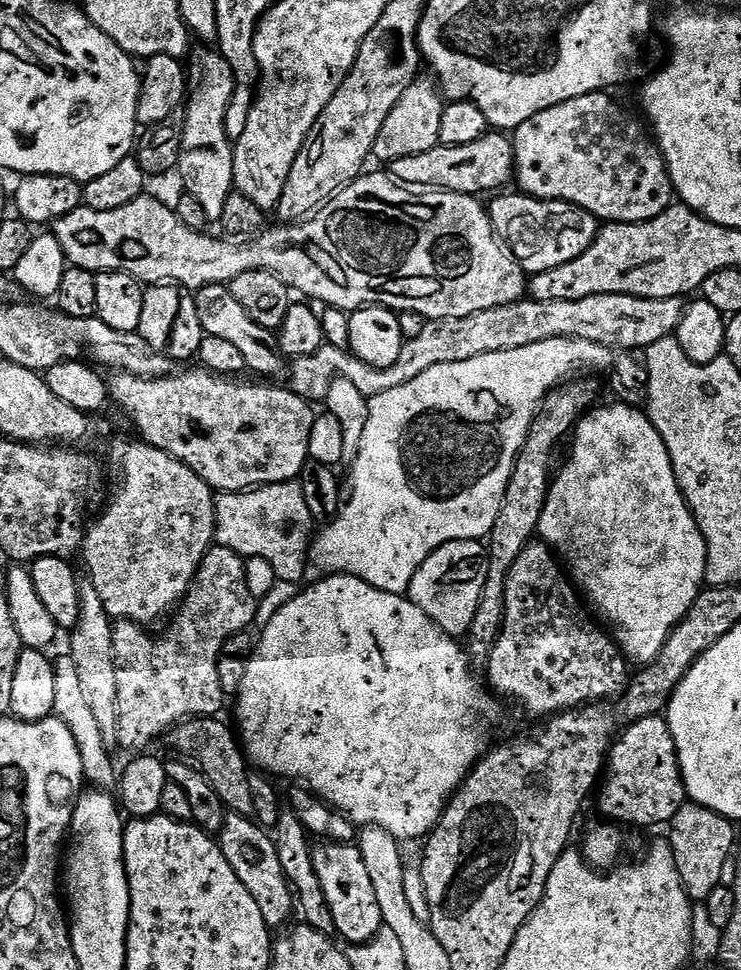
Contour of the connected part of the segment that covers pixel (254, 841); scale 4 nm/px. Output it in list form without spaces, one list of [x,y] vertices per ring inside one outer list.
[[[228,814],[220,827],[218,843],[226,862],[230,862],[230,870],[238,874],[238,882],[242,882],[242,886],[246,886],[250,893],[250,898],[254,898],[254,903],[258,905],[269,929],[283,929],[283,924],[291,918],[292,912],[294,916],[294,893],[282,874],[282,866],[278,863],[278,850],[274,850],[269,829],[260,827],[255,819]]]

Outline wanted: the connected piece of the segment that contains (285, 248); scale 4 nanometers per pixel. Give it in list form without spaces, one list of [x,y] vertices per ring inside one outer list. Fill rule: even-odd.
[[[380,172],[374,173],[373,176],[368,175],[361,175],[360,179],[354,183],[347,184],[340,193],[332,197],[323,208],[313,212],[311,216],[299,222],[288,222],[280,226],[284,228],[270,229],[271,227],[269,227],[267,230],[261,231],[255,238],[237,243],[240,244],[237,248],[232,245],[235,243],[231,239],[221,238],[222,240],[219,240],[216,236],[208,236],[207,231],[199,232],[186,226],[186,222],[182,222],[182,218],[178,218],[169,205],[167,208],[162,201],[155,200],[151,194],[134,198],[134,202],[122,206],[119,210],[90,210],[83,206],[75,208],[70,214],[54,221],[54,234],[62,246],[65,261],[74,268],[85,268],[94,273],[128,272],[148,286],[171,282],[189,290],[199,290],[211,284],[231,285],[232,280],[238,274],[246,274],[250,270],[262,270],[263,272],[273,272],[283,284],[288,285],[289,289],[296,291],[297,288],[304,295],[301,297],[320,306],[340,308],[349,314],[355,312],[357,308],[379,306],[391,308],[397,314],[416,311],[418,314],[422,314],[427,321],[441,320],[442,318],[466,318],[466,314],[478,314],[478,310],[494,310],[496,306],[506,306],[525,299],[526,273],[524,267],[512,257],[511,252],[496,235],[488,217],[487,207],[483,203],[480,205],[476,196],[465,196],[463,192],[445,192],[443,190],[409,190],[393,180],[391,175],[384,173],[383,176]]]

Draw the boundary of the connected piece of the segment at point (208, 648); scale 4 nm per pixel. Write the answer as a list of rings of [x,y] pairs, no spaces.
[[[213,546],[188,587],[182,603],[171,617],[172,625],[164,636],[151,636],[147,627],[135,624],[132,620],[117,620],[112,625],[114,634],[114,666],[118,674],[118,730],[116,744],[129,748],[129,753],[140,754],[151,740],[156,740],[176,727],[182,720],[201,716],[215,717],[216,712],[226,703],[222,686],[218,683],[218,654],[226,638],[251,629],[256,620],[258,602],[250,594],[246,582],[245,557],[234,550]]]

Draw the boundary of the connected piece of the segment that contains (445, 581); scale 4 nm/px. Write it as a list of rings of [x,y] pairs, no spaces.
[[[481,541],[450,542],[434,550],[434,554],[422,562],[418,574],[414,574],[407,595],[447,636],[464,638],[478,611],[478,601],[482,599],[482,586],[486,586],[487,573],[488,549]]]

